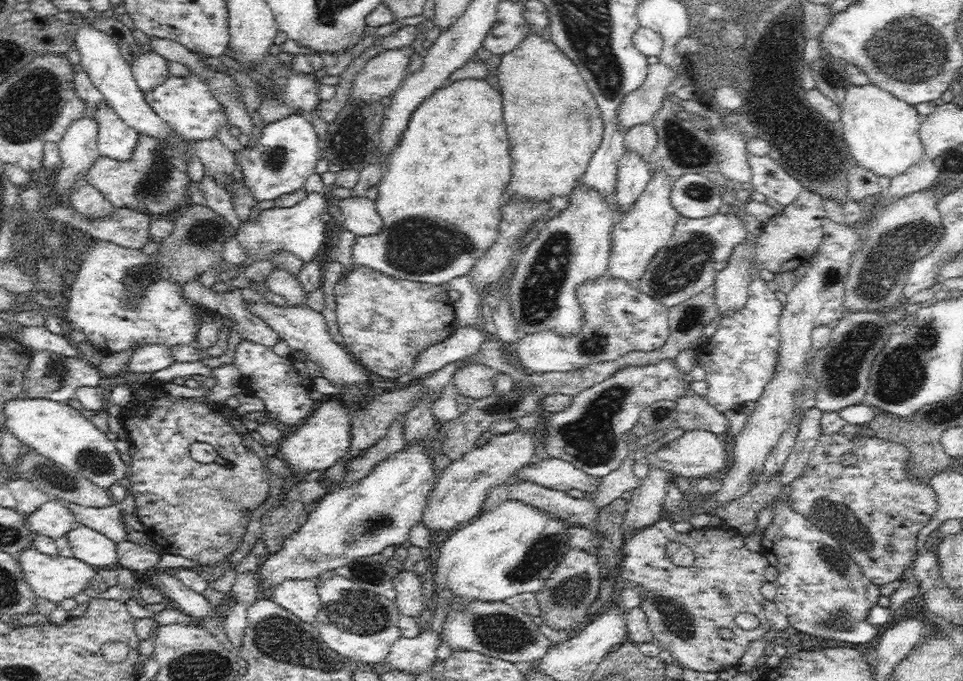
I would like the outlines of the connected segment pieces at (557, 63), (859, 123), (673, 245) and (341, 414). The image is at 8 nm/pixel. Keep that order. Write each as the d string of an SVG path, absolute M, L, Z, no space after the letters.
M534 30L512 52L501 55L497 74L512 154L512 180L506 194L527 198L532 202L549 202L554 196L569 196L574 184L586 172L604 134L604 119L596 99L588 91L584 77L571 58L550 39L540 36Z
M870 82L866 86L848 88L840 106L839 120L855 164L879 177L897 177L922 158L924 147L918 136L921 117L916 108Z
M736 210L704 218L681 216L675 224L672 238L654 254L636 285L642 293L648 294L648 297L654 298L668 308L680 305L696 294L714 287L717 276L714 264L727 262L732 248L736 244L742 244L749 235L736 215Z
M336 400L317 403L315 410L308 416L306 424L298 428L294 434L282 438L279 444L279 457L287 462L294 472L294 478L301 477L312 470L326 470L347 458L351 445L352 418L348 406Z

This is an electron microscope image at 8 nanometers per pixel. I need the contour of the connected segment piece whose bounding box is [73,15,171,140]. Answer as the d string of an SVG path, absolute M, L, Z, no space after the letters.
M80 15L73 18L73 23L78 26L75 46L81 57L79 64L88 74L91 84L104 95L106 104L112 107L115 113L128 126L135 128L139 134L147 134L160 140L166 140L170 136L170 126L146 102L144 93L134 79L131 66L126 62L116 42L105 32L92 27Z

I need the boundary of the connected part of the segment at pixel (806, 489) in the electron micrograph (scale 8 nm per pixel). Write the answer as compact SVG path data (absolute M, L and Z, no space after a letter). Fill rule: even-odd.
M823 434L812 450L804 472L790 484L791 492L785 496L794 512L802 514L812 524L820 526L820 530L829 532L838 541L842 550L860 566L865 580L878 586L898 580L905 570L913 570L918 532L928 524L938 508L936 491L931 484L909 472L912 469L909 466L910 456L910 449L906 445L890 442L884 437ZM846 452L856 456L854 466L842 465L841 458Z

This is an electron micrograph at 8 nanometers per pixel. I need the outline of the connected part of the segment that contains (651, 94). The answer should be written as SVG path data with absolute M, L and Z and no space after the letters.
M661 61L649 64L643 86L624 97L618 107L619 127L628 132L632 126L652 122L654 115L668 97L667 88L675 78L676 71Z

